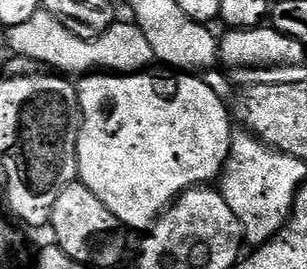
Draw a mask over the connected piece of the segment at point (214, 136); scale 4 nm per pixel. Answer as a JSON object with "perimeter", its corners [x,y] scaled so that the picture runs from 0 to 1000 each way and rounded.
{"perimeter":[[[485,253],[436,275],[290,268],[257,294],[248,379],[261,413],[248,506],[257,673],[371,788],[394,844],[479,859],[599,710],[700,680],[726,651],[752,565],[762,439],[746,398],[730,398],[733,368],[700,353],[661,286],[557,253]]]}

